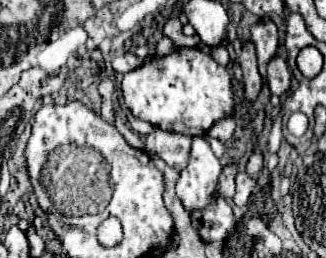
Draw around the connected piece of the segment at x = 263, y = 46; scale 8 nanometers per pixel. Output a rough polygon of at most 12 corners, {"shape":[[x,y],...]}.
{"shape":[[271,20],[251,28],[259,74],[267,86],[267,64],[277,56],[279,36]]}

